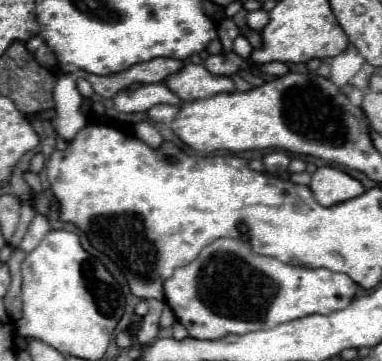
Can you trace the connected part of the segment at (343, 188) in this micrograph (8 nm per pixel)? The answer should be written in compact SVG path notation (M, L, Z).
M333 166L317 168L309 186L317 202L323 206L333 206L337 202L361 196L365 192L365 186L357 178Z

